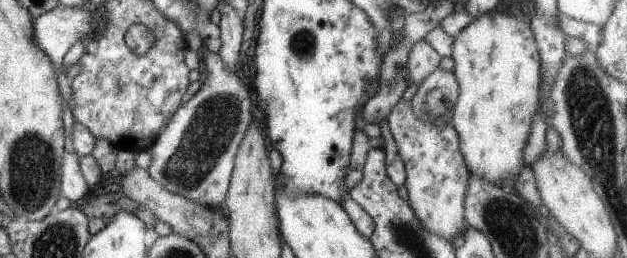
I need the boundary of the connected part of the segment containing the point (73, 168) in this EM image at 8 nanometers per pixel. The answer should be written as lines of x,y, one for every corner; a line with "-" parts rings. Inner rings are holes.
63,151
60,197
67,198
73,203
78,203
83,200
88,191
89,185
81,174
77,155

